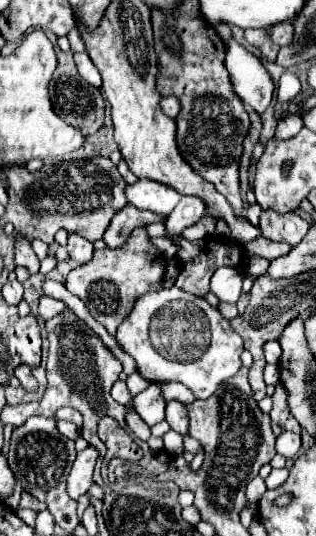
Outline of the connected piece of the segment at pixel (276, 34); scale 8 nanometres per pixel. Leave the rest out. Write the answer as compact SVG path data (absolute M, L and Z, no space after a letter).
M276 23L274 27L268 29L268 37L276 45L292 43L292 25L290 23Z

